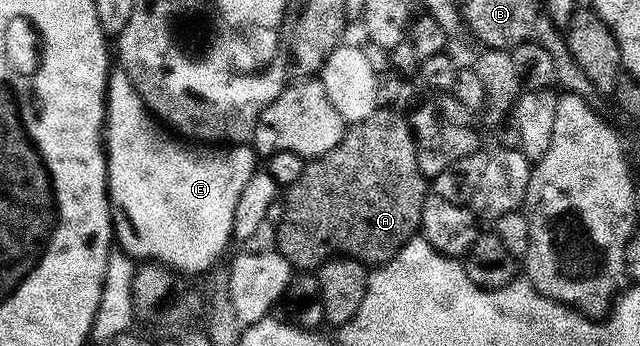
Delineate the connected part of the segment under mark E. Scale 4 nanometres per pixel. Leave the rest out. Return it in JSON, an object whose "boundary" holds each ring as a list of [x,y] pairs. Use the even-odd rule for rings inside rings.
{"boundary":[[[112,71],[107,81],[105,151],[115,240],[121,251],[135,262],[161,264],[184,277],[207,274],[233,244],[237,202],[241,202],[245,186],[255,177],[257,153],[251,146],[196,146],[162,130],[167,131],[147,108],[127,73]]]}

